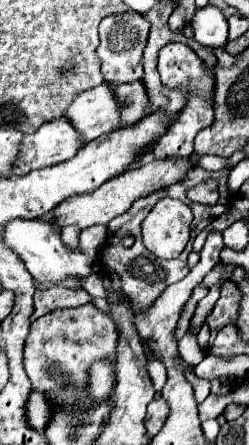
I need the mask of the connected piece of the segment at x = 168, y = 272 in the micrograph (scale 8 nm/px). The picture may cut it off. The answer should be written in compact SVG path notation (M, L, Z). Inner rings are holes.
M193 167L193 169L185 175L185 179L181 179L179 183L175 183L175 185L171 185L171 187L165 187L165 189L153 193L153 195L147 195L147 197L137 199L137 201L131 205L129 211L125 211L123 215L115 217L115 219L107 225L107 243L105 243L105 247L101 249L101 259L105 259L105 265L109 267L109 271L115 271L115 273L121 277L121 281L123 281L121 287L123 287L123 291L125 291L125 295L129 297L129 301L133 303L133 307L151 307L151 303L163 293L165 287L169 287L171 283L181 281L181 279L187 275L187 271L189 271L187 255L189 255L191 249L193 249L193 239L195 239L195 235L197 235L197 229L199 229L199 231L205 229L205 227L207 227L207 221L211 223L211 221L219 215L219 211L221 211L221 207L205 207L205 205L201 205L201 203L193 203L191 199L187 199L187 191L189 191L191 187L199 185L201 181L213 177L213 179L217 179L217 181L221 183L221 201L219 201L219 203L231 203L233 193L227 189L229 171L231 171L231 167L225 167L223 171L217 171L217 173L215 173L215 171L205 171L205 169L201 169L201 167ZM163 197L175 197L175 199L187 203L187 205L191 207L191 211L195 213L195 217L193 217L193 227L191 227L191 241L187 243L185 251L183 251L179 257L171 259L171 261L155 259L155 255L151 255L151 253L143 247L143 241L141 241L141 223L143 223L143 219L147 217L147 211L151 211L151 207L153 207L159 199L163 199ZM127 233L131 233L131 235L135 237L135 245L133 245L131 249L125 249L125 247L121 245L121 239L123 239Z

